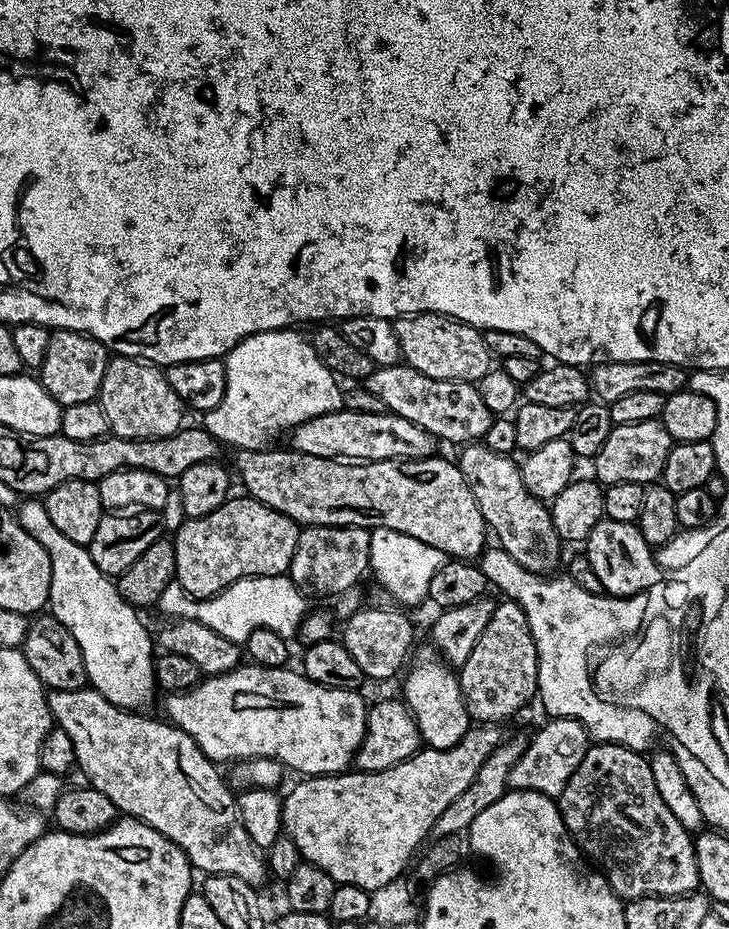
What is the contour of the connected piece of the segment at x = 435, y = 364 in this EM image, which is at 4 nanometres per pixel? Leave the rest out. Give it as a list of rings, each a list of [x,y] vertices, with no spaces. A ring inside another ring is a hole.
[[[418,312],[415,316],[402,316],[395,321],[398,334],[398,346],[403,363],[408,364],[414,370],[426,374],[430,378],[446,378],[447,380],[466,380],[475,382],[493,367],[494,357],[488,351],[484,341],[484,332],[472,324],[464,324],[453,316],[443,316],[437,312]]]

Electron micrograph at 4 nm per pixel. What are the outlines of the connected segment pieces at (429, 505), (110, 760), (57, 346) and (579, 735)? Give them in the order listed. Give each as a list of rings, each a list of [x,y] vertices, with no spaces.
[[[291,448],[258,451],[235,451],[234,464],[249,495],[271,509],[286,514],[303,527],[332,525],[339,528],[385,528],[410,534],[426,546],[434,546],[444,552],[445,557],[468,562],[485,551],[484,539],[490,536],[490,529],[482,518],[482,512],[474,500],[459,465],[439,456],[425,457],[423,460],[375,460],[349,462],[341,459],[318,458],[316,455],[302,455]]]
[[[91,686],[78,690],[49,691],[48,708],[53,721],[66,730],[66,734],[70,734],[79,771],[84,771],[88,779],[85,781],[106,794],[106,798],[114,802],[117,813],[132,816],[158,830],[158,834],[179,846],[197,873],[242,878],[242,882],[255,889],[261,887],[264,879],[269,879],[265,855],[254,846],[250,834],[246,834],[246,826],[242,826],[236,809],[236,796],[228,789],[229,781],[220,777],[216,769],[219,767],[200,749],[190,734],[167,719],[151,720],[144,716],[148,714],[137,714],[127,708],[114,706]]]
[[[58,328],[52,332],[50,346],[46,346],[46,358],[38,370],[38,379],[50,398],[62,406],[74,406],[74,402],[90,402],[100,395],[109,359],[109,348],[94,337],[84,332]]]
[[[570,716],[552,718],[536,733],[531,733],[528,748],[518,758],[514,770],[510,770],[509,789],[517,792],[541,792],[553,798],[559,798],[562,790],[566,790],[566,782],[570,782],[570,774],[578,770],[578,762],[586,754],[590,746],[588,731]]]

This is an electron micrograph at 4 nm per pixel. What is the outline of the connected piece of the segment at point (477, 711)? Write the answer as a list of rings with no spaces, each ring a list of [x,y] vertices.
[[[507,598],[501,599],[494,610],[494,618],[482,630],[482,638],[474,645],[470,658],[458,669],[460,689],[469,717],[481,725],[499,725],[508,720],[528,699],[537,695],[536,679],[540,659],[536,656],[536,643],[532,627],[522,610]]]

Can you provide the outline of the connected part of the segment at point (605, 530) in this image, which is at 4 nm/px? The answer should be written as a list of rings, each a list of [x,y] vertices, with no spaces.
[[[602,519],[598,526],[594,526],[594,530],[590,530],[586,547],[590,566],[594,566],[594,574],[598,574],[598,582],[602,582],[607,595],[621,598],[638,596],[647,593],[655,584],[661,583],[662,569],[656,563],[653,545],[648,544],[646,538],[642,538],[635,523]]]

